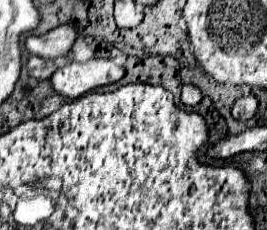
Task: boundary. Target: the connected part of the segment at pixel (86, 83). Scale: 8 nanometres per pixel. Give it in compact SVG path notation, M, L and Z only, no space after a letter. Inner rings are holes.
M91 59L85 63L69 63L57 69L51 77L51 85L57 93L77 99L97 87L113 85L125 77L125 67L113 63L111 59Z

